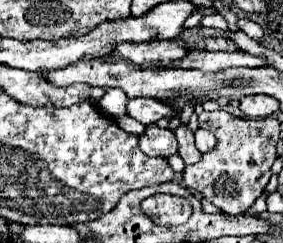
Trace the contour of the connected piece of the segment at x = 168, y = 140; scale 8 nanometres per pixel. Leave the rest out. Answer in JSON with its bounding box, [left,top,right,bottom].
[139,125,177,157]

